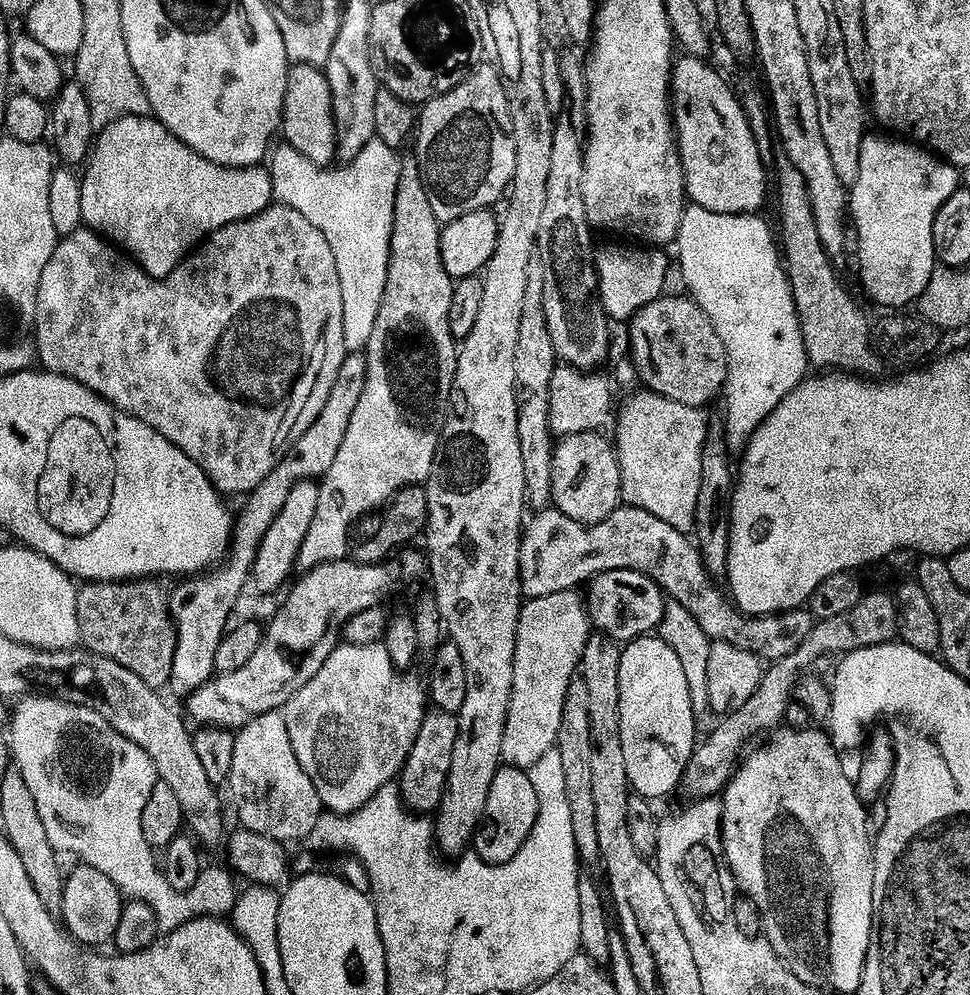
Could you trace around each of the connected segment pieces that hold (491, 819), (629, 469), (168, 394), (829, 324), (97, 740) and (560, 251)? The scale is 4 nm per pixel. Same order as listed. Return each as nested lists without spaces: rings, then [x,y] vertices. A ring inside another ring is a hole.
[[[502,766],[490,786],[490,798],[486,798],[486,810],[480,820],[480,826],[476,830],[475,855],[482,857],[488,864],[505,864],[514,859],[522,850],[526,838],[530,838],[530,834],[538,822],[541,799],[542,792],[537,781],[525,769]]]
[[[655,394],[636,396],[620,412],[620,425],[614,435],[614,447],[620,458],[620,491],[625,505],[641,508],[654,518],[662,518],[666,526],[688,534],[696,527],[698,490],[702,488],[702,450],[708,440],[709,421],[698,408],[682,406]]]
[[[273,203],[272,207],[262,210],[262,214],[258,214],[253,220],[234,222],[230,226],[218,230],[195,251],[185,256],[182,263],[165,280],[153,280],[151,276],[141,270],[139,264],[117,251],[103,236],[98,236],[87,227],[81,226],[77,232],[63,237],[57,243],[54,254],[50,254],[50,262],[46,262],[46,270],[42,270],[34,322],[36,322],[35,355],[38,357],[39,363],[44,363],[41,365],[47,371],[52,372],[55,376],[65,376],[86,386],[91,392],[96,392],[103,400],[107,400],[117,412],[124,412],[128,416],[138,418],[146,426],[158,430],[158,434],[162,434],[162,438],[166,438],[174,446],[178,446],[178,450],[182,450],[186,454],[186,458],[193,460],[208,475],[217,492],[225,497],[240,495],[243,497],[245,494],[253,492],[258,486],[262,486],[262,482],[266,482],[266,478],[283,462],[286,454],[290,454],[290,450],[296,445],[298,438],[302,438],[302,434],[306,434],[306,430],[310,430],[310,426],[314,426],[314,418],[318,418],[318,414],[322,414],[322,406],[326,406],[326,398],[330,398],[330,389],[334,386],[334,378],[338,378],[338,370],[342,370],[342,362],[350,355],[346,346],[346,334],[342,334],[342,282],[338,282],[338,266],[334,266],[334,250],[330,250],[330,242],[326,242],[326,238],[322,238],[322,230],[318,230],[318,226],[306,222],[306,218],[302,218],[302,214],[298,214],[298,210],[290,210],[285,204],[278,203]]]
[[[780,158],[776,164],[775,190],[780,195],[778,240],[782,245],[782,259],[798,310],[809,365],[813,369],[820,368],[816,370],[839,370],[857,378],[879,377],[876,375],[882,369],[882,361],[870,347],[870,320],[860,313],[859,306],[832,273],[834,262],[826,254],[822,237],[818,235],[805,179],[786,158]]]
[[[26,696],[17,704],[20,705],[17,708],[15,705],[10,716],[11,759],[22,778],[26,778],[26,786],[30,786],[38,814],[42,814],[42,826],[46,826],[46,835],[57,853],[69,852],[80,859],[77,861],[81,865],[102,870],[102,874],[118,886],[121,896],[128,900],[141,900],[150,906],[161,933],[178,930],[201,916],[224,918],[231,913],[238,902],[237,881],[231,871],[205,867],[194,890],[179,892],[166,882],[163,871],[158,867],[157,853],[142,834],[142,810],[146,810],[146,802],[150,802],[150,794],[154,794],[158,777],[150,754],[146,754],[142,746],[134,746],[134,742],[122,738],[122,734],[103,722],[72,724],[73,705],[50,696]]]
[[[567,118],[556,120],[554,147],[550,161],[550,183],[546,185],[546,206],[542,230],[538,230],[538,255],[546,270],[544,309],[546,326],[550,326],[550,342],[554,342],[557,361],[569,368],[592,372],[608,356],[612,348],[610,321],[598,299],[600,279],[596,273],[592,236],[594,229],[586,218],[582,202],[585,141],[577,125]]]

